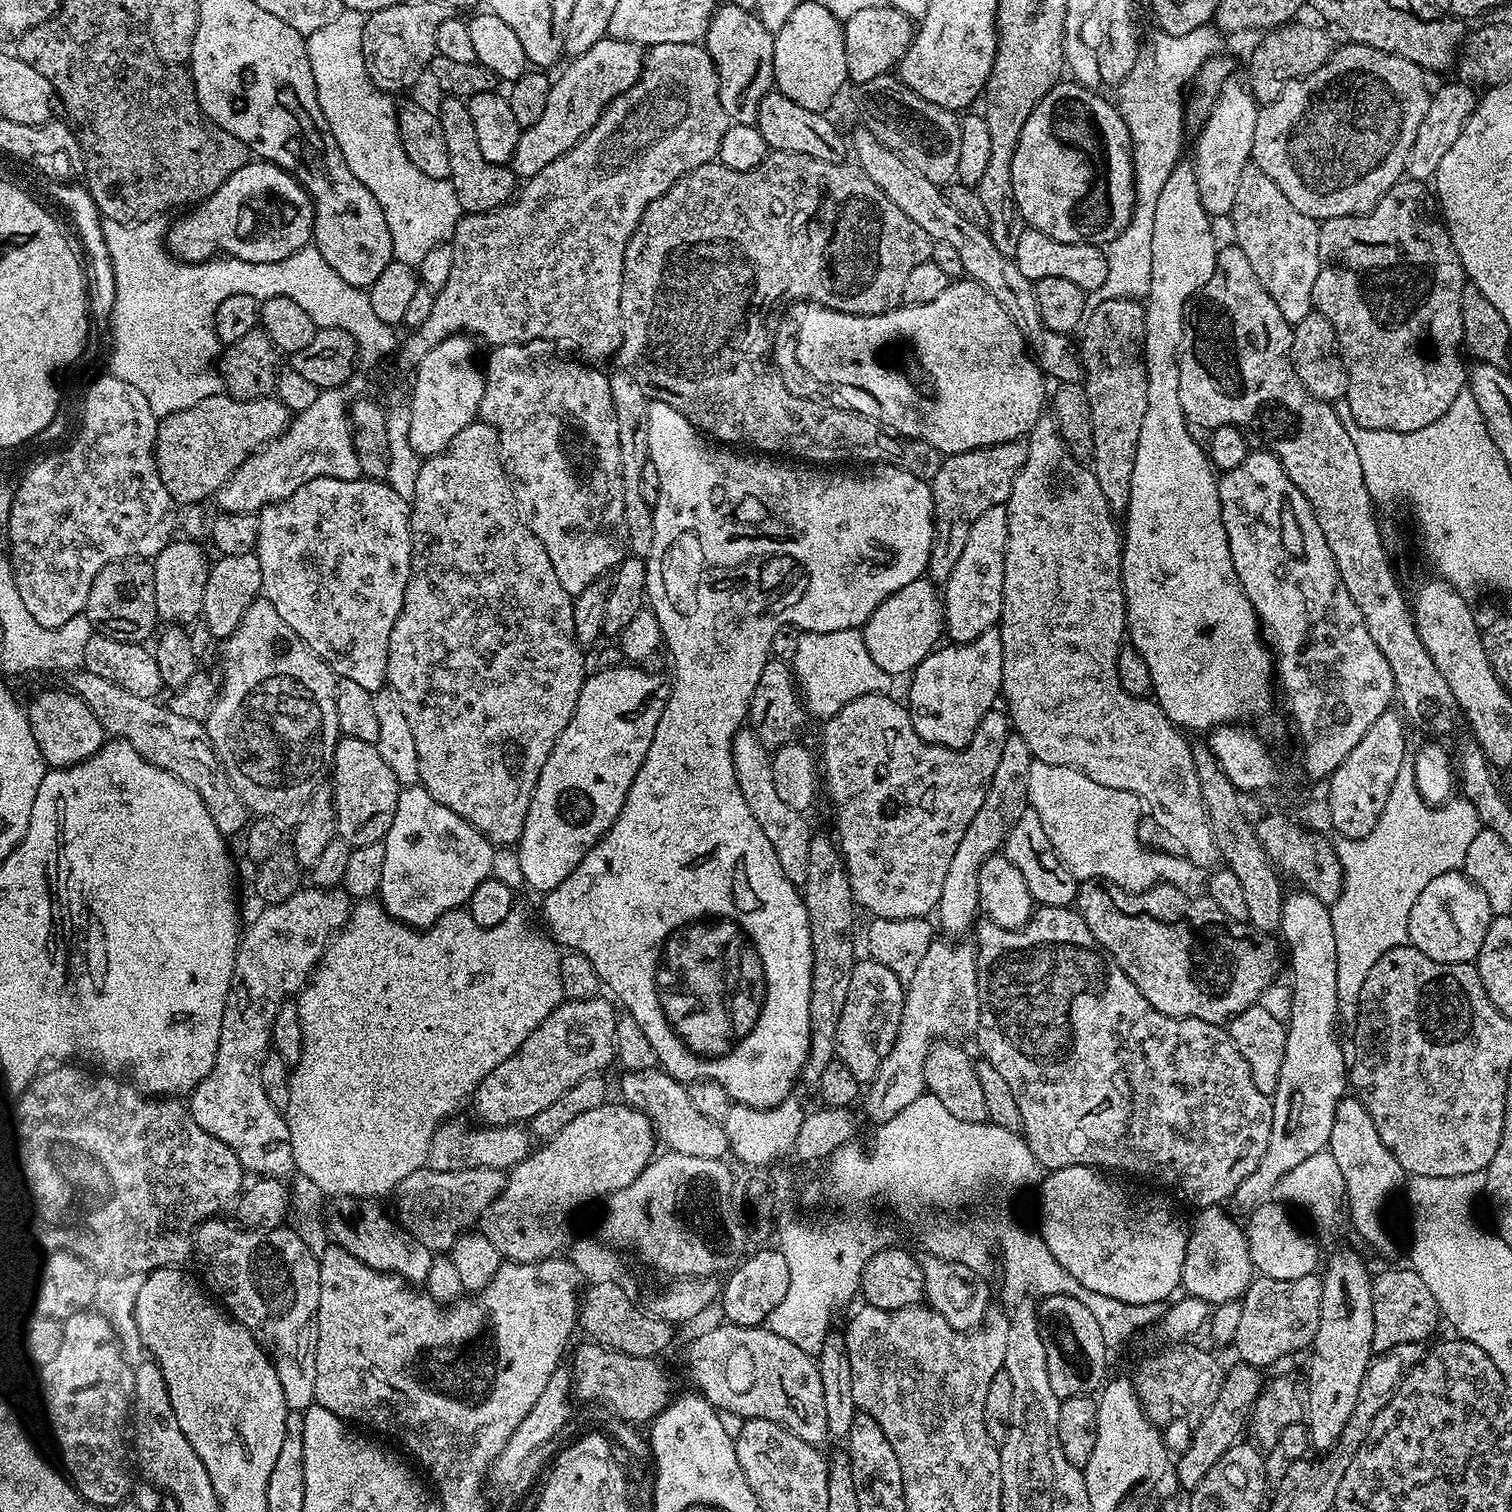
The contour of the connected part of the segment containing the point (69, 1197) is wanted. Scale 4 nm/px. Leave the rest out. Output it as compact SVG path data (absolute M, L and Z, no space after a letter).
M64 1062L41 1071L36 1079L19 1093L17 1100L20 1101L14 1104L15 1110L20 1114L24 1165L34 1190L35 1205L38 1206L35 1212L35 1227L38 1229L40 1240L48 1245L59 1247L65 1244L65 1247L76 1248L85 1258L87 1267L92 1270L97 1268L97 1273L100 1274L147 1274L156 1268L183 1265L183 1260L187 1261L192 1254L192 1234L195 1228L203 1220L215 1217L219 1208L226 1207L228 1203L231 1205L243 1191L244 1171L237 1155L224 1142L218 1142L218 1138L206 1134L206 1130L202 1130L198 1122L194 1122L187 1103L176 1098L157 1098L155 1095L145 1094L135 1083L123 1084L122 1081L115 1080L120 1078L112 1074L95 1076L84 1068L87 1067Z

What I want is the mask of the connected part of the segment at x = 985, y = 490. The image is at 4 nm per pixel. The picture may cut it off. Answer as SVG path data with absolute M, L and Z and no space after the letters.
M1018 439L966 450L941 459L938 474L934 474L930 482L934 538L926 576L933 584L947 584L954 570L954 562L958 562L970 538L970 526L978 522L980 515L986 514L990 506L1007 505L1010 490L1014 486L1014 478L1022 470L1027 453L1027 443L1023 439Z

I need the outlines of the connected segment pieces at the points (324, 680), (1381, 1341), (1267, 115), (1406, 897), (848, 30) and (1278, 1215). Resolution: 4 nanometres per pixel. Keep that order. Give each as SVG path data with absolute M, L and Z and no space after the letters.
M263 598L250 605L240 628L223 641L222 648L224 672L206 721L208 741L249 813L284 826L295 825L314 790L325 783L340 736L338 710L334 710L338 677L327 662L311 652L306 642L302 642L286 622L282 622L278 610Z
M1411 1266L1404 1268L1392 1268L1389 1272L1377 1275L1372 1282L1372 1297L1374 1298L1374 1342L1372 1343L1373 1353L1379 1354L1390 1350L1394 1346L1403 1344L1418 1344L1427 1341L1427 1336L1436 1328L1436 1323L1441 1323L1442 1313L1436 1305L1434 1294L1430 1294L1426 1282Z
M1344 42L1344 45L1337 47L1333 51L1332 56L1319 68L1314 70L1314 74L1306 74L1300 80L1291 80L1290 83L1282 90L1282 94L1278 94L1278 98L1274 98L1274 102L1263 105L1256 113L1256 121L1254 122L1254 146L1252 147L1252 159L1251 163L1258 170L1262 170L1262 174L1266 174L1266 178L1270 178L1274 182L1274 186L1278 186L1278 190L1282 190L1282 194L1286 194L1286 198L1290 198L1290 206L1294 206L1294 210L1300 211L1302 214L1306 214L1314 221L1323 222L1330 218L1342 218L1343 216L1362 216L1364 213L1370 211L1377 204L1383 196L1387 194L1396 184L1400 183L1402 177L1405 175L1404 167L1406 162L1410 158L1410 146L1414 146L1414 137L1418 132L1418 126L1422 124L1422 118L1426 116L1426 110L1428 109L1428 102L1430 99L1430 87L1424 81L1426 77L1425 69L1420 68L1414 62L1410 62L1406 58L1402 58L1399 54L1390 54L1389 52L1383 52L1382 50L1374 50L1374 46L1366 46L1365 44L1354 44L1351 42Z
M1405 762L1402 770L1398 770L1398 778L1394 778L1394 786L1390 786L1390 798L1386 798L1382 818L1378 818L1374 830L1370 830L1370 834L1361 840L1340 838L1335 841L1336 853L1344 871L1344 890L1330 906L1334 946L1338 954L1338 998L1341 1005L1355 1005L1359 1001L1362 982L1366 982L1370 966L1374 966L1374 962L1378 962L1386 950L1408 943L1410 910L1414 910L1418 894L1422 894L1422 890L1426 890L1426 886L1430 886L1438 874L1463 869L1466 850L1470 850L1470 842L1474 842L1474 834L1478 834L1481 827L1478 810L1469 800L1449 798L1435 806L1426 804L1415 785L1412 764Z
M885 6L875 8L874 10L858 10L849 20L843 21L843 30L845 38L846 52L846 70L848 71L848 80L859 86L870 82L870 78L878 78L891 73L899 65L900 59L906 54L906 50L912 45L914 35L914 24L909 16L902 14L898 9Z
M1272 1198L1251 1209L1249 1216L1252 1217L1249 1218L1248 1224L1246 1223L1246 1235L1252 1267L1259 1275L1293 1280L1306 1278L1317 1271L1316 1263L1320 1260L1320 1248L1316 1245L1314 1237L1307 1236L1292 1221L1292 1216L1287 1210L1289 1211L1283 1203Z

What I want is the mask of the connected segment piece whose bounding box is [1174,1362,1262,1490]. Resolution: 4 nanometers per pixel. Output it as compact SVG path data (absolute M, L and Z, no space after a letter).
M1236 1362L1236 1365L1225 1371L1224 1380L1220 1384L1218 1394L1214 1402L1206 1410L1206 1414L1195 1425L1192 1432L1192 1441L1188 1444L1188 1449L1181 1454L1180 1460L1175 1461L1176 1479L1179 1487L1185 1490L1191 1490L1206 1478L1206 1473L1210 1471L1210 1466L1226 1454L1241 1439L1240 1436L1246 1432L1246 1421L1249 1419L1252 1407L1256 1404L1256 1399L1260 1396L1262 1387L1261 1369L1253 1364Z

